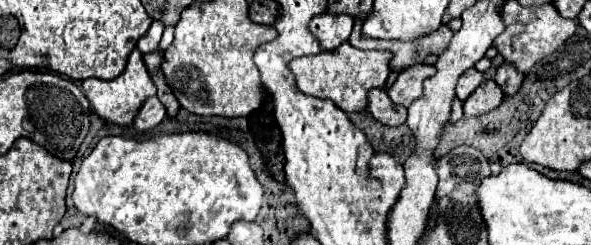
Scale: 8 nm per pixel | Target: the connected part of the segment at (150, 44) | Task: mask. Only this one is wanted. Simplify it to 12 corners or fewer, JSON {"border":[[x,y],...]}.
{"border":[[153,22],[151,32],[137,42],[141,54],[153,52],[159,46],[163,28]]}

